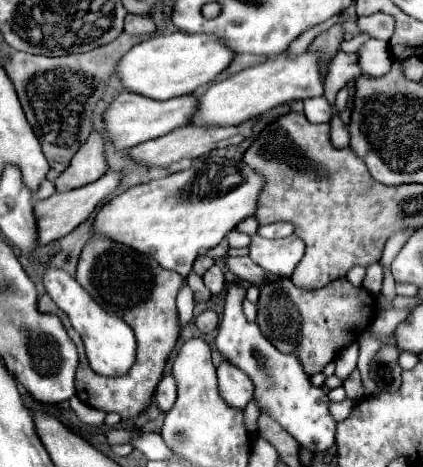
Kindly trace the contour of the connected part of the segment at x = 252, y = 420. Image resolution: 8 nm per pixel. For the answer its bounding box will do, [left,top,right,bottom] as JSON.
[244,399,260,433]

